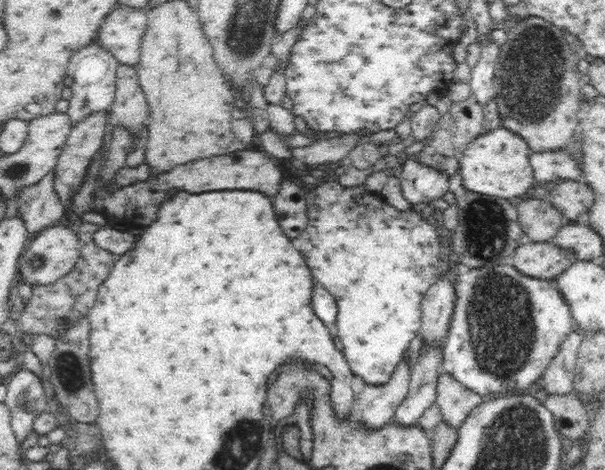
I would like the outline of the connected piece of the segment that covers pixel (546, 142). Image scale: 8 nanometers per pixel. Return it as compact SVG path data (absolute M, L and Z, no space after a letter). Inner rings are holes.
M527 16L521 21L518 20L514 27L508 30L507 40L500 47L500 54L496 64L494 80L497 92L494 98L502 117L501 126L524 137L531 151L544 152L562 149L568 141L576 137L579 128L576 124L576 116L548 116L548 114L556 106L560 78L567 74L579 73L577 68L579 60L576 47L569 39L568 34L546 20L536 16Z

